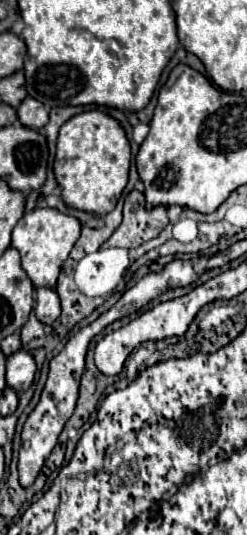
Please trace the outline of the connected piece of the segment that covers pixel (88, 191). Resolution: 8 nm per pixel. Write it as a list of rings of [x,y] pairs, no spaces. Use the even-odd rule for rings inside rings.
[[[98,109],[74,115],[60,127],[54,161],[56,181],[66,205],[96,215],[110,213],[128,183],[130,157],[130,141],[118,119]]]

